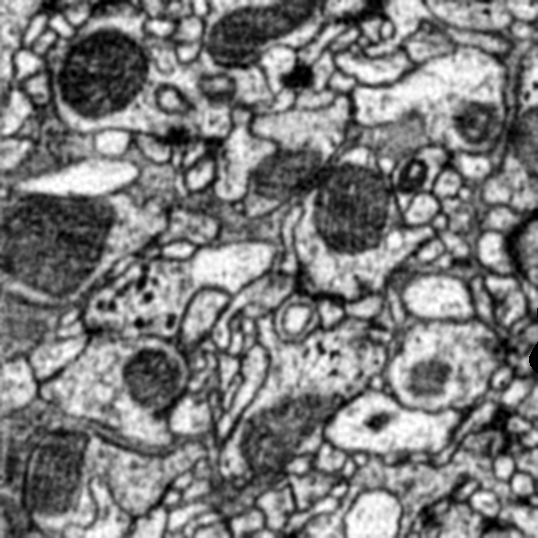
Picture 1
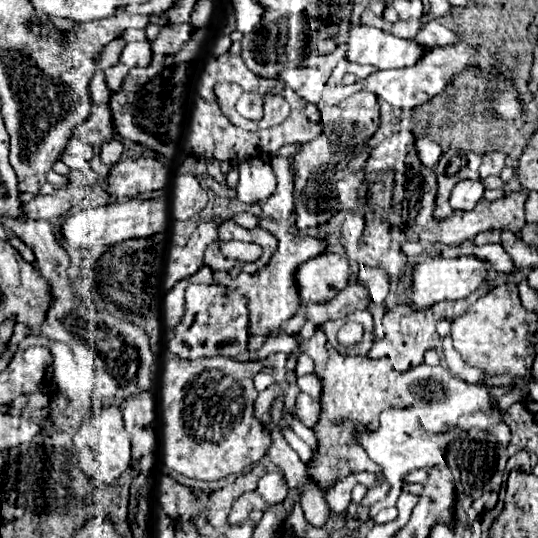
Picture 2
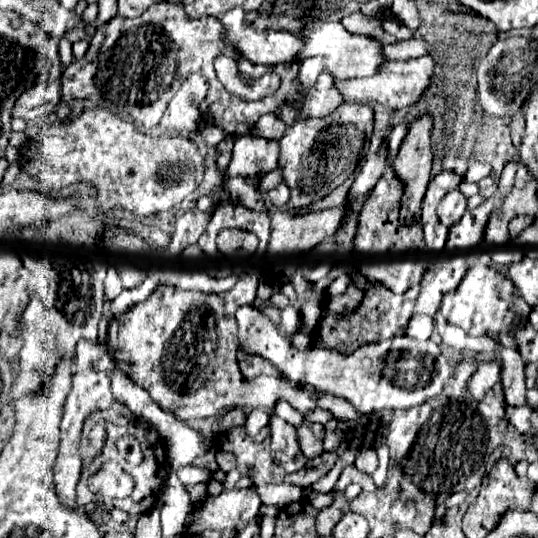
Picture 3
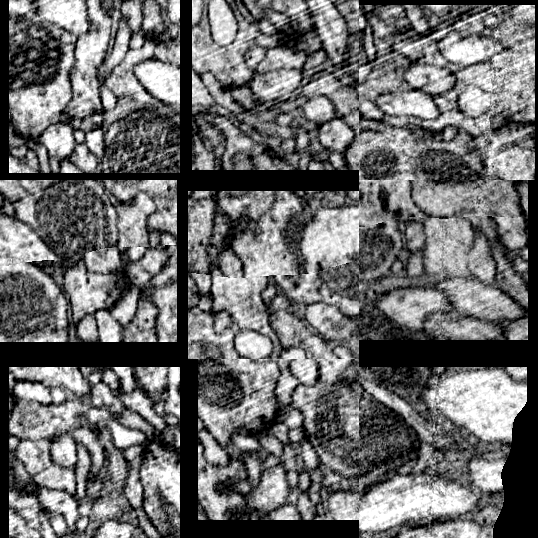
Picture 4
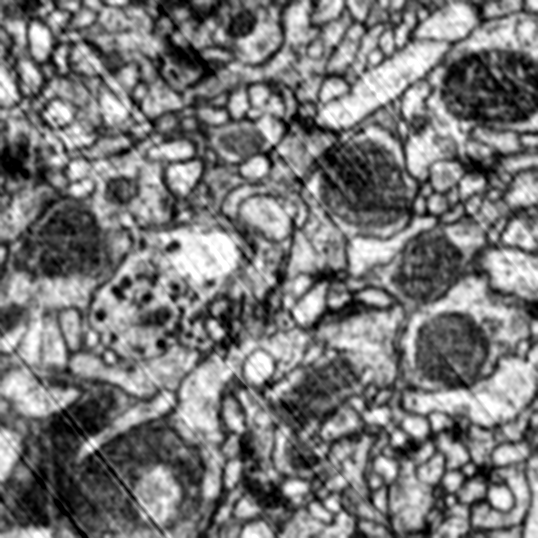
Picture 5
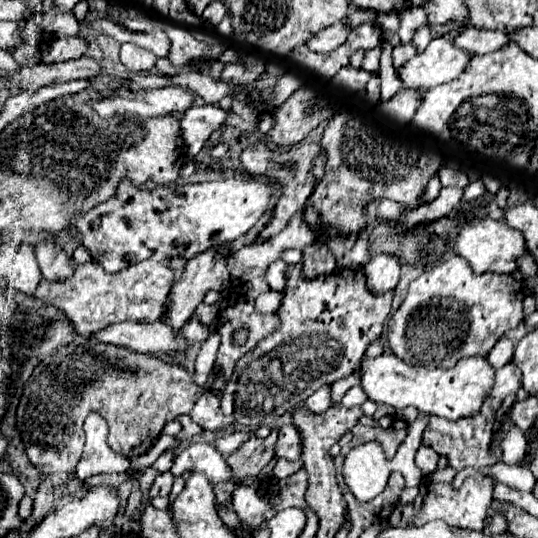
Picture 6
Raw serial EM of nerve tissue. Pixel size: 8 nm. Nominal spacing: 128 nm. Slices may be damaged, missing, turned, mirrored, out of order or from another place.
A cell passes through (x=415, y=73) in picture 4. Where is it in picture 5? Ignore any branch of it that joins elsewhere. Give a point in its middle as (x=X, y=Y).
(x=58, y=113)

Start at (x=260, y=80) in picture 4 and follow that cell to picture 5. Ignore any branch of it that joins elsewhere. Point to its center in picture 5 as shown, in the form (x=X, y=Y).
(x=214, y=117)

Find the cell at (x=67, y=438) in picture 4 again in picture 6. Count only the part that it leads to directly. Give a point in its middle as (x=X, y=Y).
(x=404, y=462)

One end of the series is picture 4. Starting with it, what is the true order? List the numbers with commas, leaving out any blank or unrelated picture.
4, 5, 6, 1, 2, 3

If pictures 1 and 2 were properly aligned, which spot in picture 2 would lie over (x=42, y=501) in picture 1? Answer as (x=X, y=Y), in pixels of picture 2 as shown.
(x=141, y=531)

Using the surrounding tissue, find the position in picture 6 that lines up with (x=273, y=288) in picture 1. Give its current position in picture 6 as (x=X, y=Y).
(x=289, y=225)

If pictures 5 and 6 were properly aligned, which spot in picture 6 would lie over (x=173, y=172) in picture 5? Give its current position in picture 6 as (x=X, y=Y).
(x=187, y=122)

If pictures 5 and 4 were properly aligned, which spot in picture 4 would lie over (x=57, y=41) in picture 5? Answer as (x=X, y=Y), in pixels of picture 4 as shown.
(x=440, y=14)

